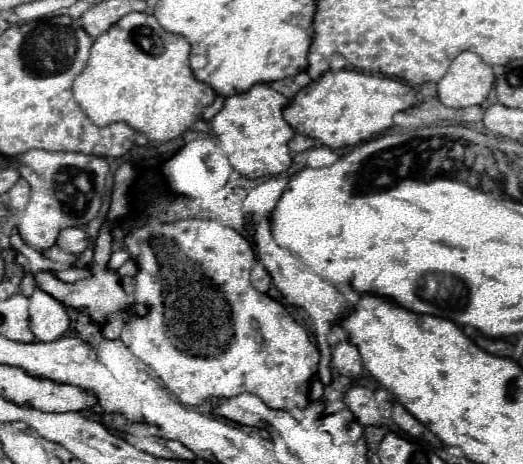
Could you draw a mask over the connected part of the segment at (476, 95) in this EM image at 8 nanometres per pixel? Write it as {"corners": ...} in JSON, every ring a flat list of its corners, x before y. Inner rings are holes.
{"corners":[[462,52,452,60,448,72,438,80,438,100,448,108,466,108,482,104,492,86,494,86,492,68,486,62,482,62,482,58,476,56,474,52]]}

